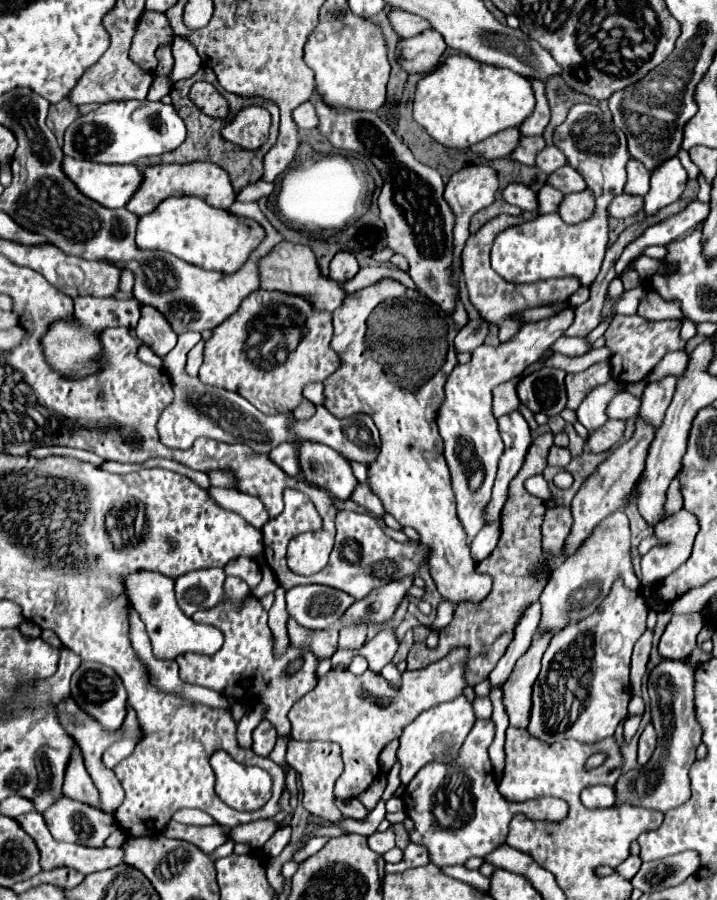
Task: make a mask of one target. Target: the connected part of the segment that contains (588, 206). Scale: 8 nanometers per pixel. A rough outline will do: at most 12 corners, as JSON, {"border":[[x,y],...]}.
{"border":[[590,189],[566,195],[558,213],[566,223],[590,219],[596,209]]}

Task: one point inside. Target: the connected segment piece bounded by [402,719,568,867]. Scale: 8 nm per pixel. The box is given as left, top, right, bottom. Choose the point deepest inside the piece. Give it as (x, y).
(465, 788)

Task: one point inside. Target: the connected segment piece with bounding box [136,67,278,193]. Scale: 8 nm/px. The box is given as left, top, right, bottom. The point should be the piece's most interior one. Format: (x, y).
(204, 143)

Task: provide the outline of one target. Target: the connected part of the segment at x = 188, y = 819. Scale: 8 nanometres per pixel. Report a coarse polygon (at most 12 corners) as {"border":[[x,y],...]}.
{"border":[[180,809],[172,819],[184,825],[212,825],[210,815]]}

